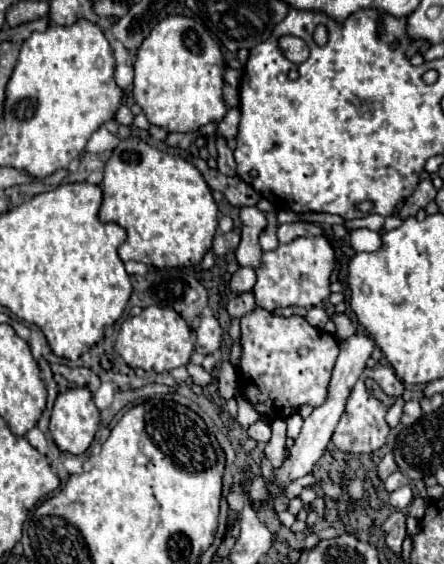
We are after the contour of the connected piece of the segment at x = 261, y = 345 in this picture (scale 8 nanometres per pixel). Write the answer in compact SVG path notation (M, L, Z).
M257 308L241 318L243 360L239 388L253 408L269 420L293 416L301 404L319 406L327 396L327 382L339 354L339 342L325 330L317 330L301 316L281 318Z

